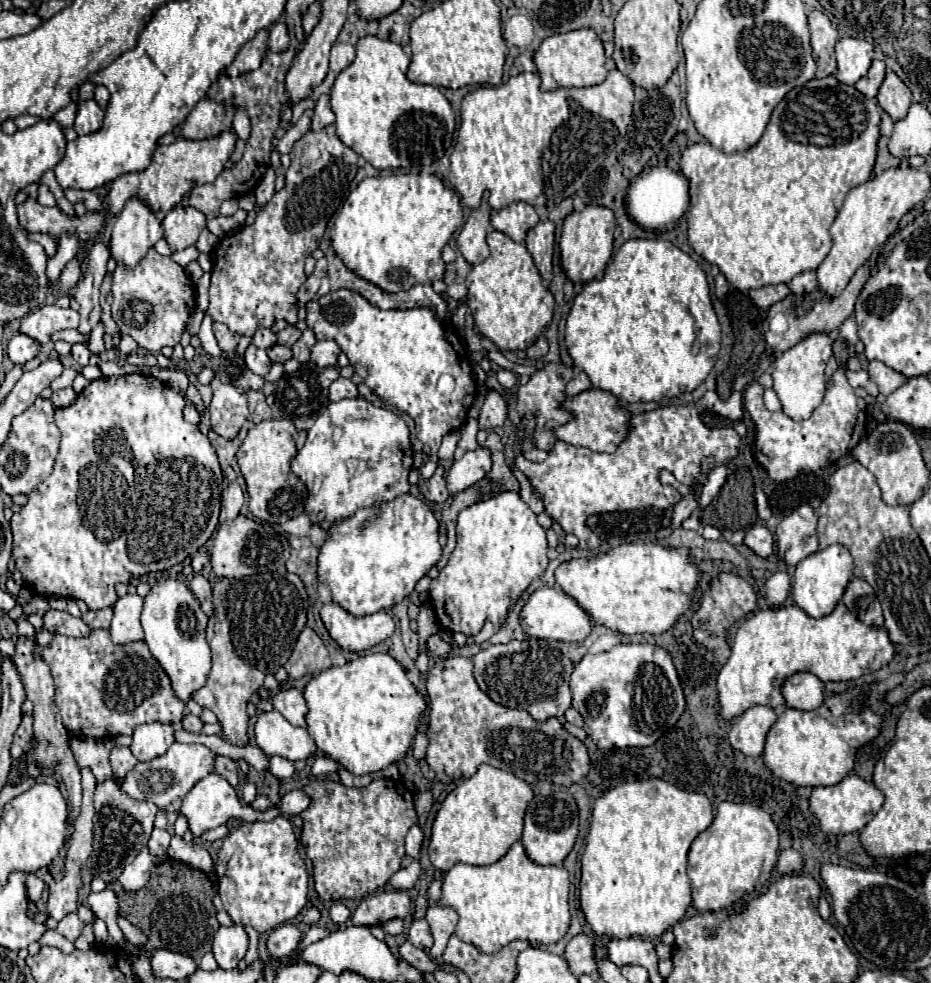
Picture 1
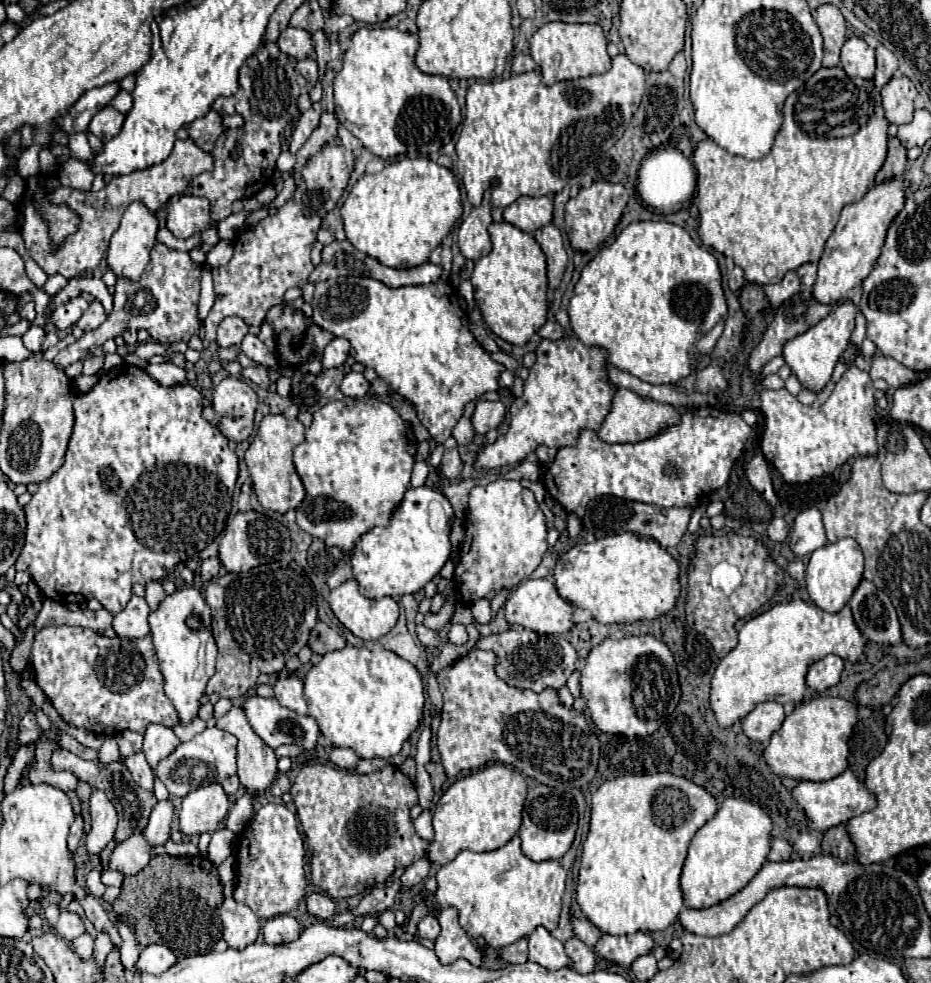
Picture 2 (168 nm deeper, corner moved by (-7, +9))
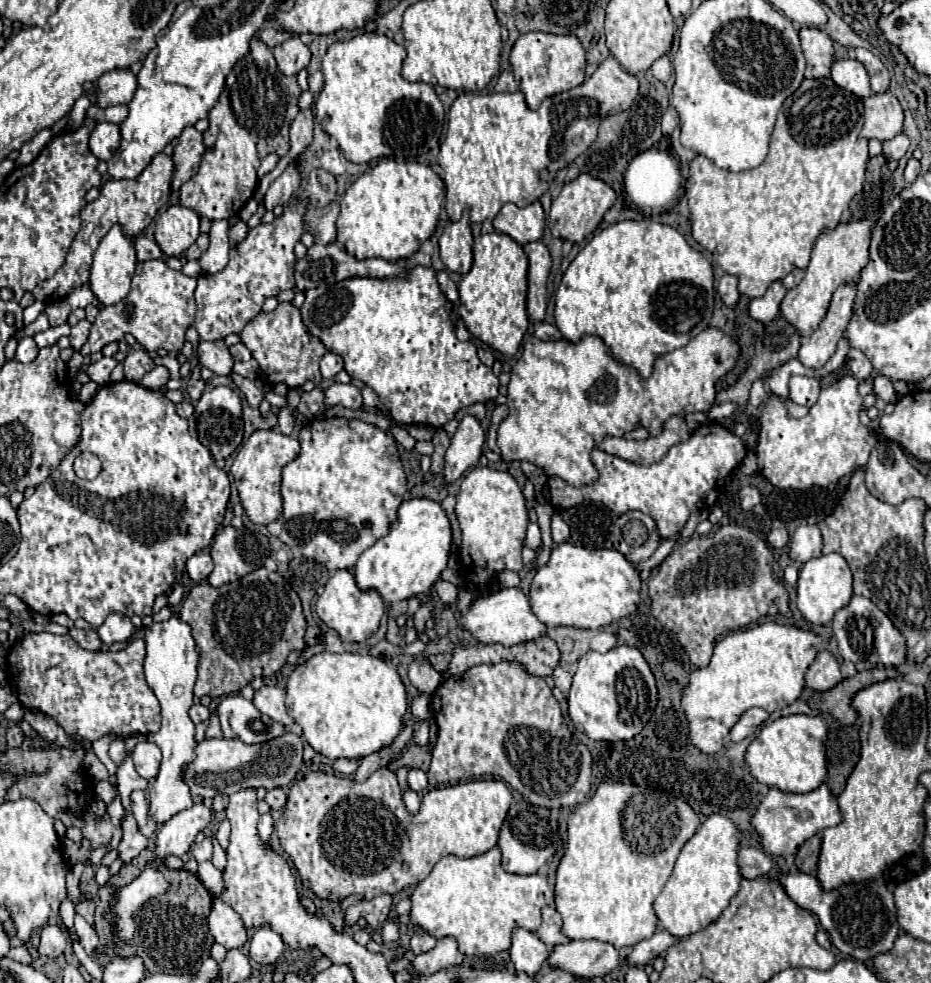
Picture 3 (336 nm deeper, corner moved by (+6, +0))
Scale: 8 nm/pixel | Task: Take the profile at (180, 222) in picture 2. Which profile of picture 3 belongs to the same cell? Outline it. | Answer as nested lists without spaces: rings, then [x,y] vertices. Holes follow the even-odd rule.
[[[170,206],[156,220],[156,242],[166,256],[180,256],[198,238],[200,218],[186,206]]]

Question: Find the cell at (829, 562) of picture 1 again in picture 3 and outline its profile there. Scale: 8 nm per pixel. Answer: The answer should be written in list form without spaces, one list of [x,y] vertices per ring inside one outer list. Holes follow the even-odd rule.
[[[836,552],[808,560],[800,568],[796,594],[798,594],[798,598],[796,598],[798,610],[802,612],[802,616],[808,622],[820,624],[820,626],[828,624],[834,618],[836,610],[846,606],[846,602],[850,602],[850,598],[852,598],[852,572],[850,572],[848,562]]]

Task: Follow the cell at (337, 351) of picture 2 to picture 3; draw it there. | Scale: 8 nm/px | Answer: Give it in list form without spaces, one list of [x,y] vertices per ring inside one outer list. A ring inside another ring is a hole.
[[[326,352],[320,360],[320,370],[322,370],[322,378],[334,378],[340,370],[344,368],[344,362],[338,354]]]

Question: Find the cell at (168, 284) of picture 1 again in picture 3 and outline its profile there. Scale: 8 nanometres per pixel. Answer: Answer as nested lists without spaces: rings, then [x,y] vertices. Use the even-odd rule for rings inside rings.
[[[164,260],[138,262],[132,278],[130,294],[122,302],[104,306],[98,312],[90,336],[78,352],[82,356],[90,356],[94,352],[100,352],[106,344],[122,340],[124,334],[132,334],[138,340],[138,344],[142,344],[148,352],[160,348],[180,352],[184,346],[184,332],[194,324],[194,314],[196,314],[194,288],[196,288],[196,278],[168,268]]]

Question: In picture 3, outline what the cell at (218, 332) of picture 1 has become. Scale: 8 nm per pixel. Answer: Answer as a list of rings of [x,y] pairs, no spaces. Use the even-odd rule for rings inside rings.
[[[214,340],[214,342],[200,342],[198,348],[198,360],[202,366],[210,368],[214,374],[230,374],[232,372],[232,364],[234,358],[228,350],[228,346],[224,344],[224,340]]]

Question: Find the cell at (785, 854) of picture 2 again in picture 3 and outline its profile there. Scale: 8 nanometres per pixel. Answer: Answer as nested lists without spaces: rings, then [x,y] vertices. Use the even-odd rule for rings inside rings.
[[[742,848],[738,854],[738,864],[742,870],[742,876],[746,880],[754,880],[754,878],[762,878],[770,872],[772,868],[772,858],[760,850],[760,848]]]

